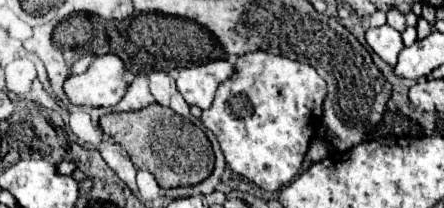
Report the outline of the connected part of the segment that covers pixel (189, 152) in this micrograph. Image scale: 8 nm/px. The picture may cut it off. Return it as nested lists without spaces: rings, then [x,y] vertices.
[[[150,104],[136,112],[110,112],[100,118],[100,126],[102,126],[104,134],[112,136],[116,140],[116,144],[120,144],[126,150],[126,154],[132,158],[134,166],[152,172],[162,188],[196,186],[202,180],[206,180],[214,170],[214,152],[212,152],[212,146],[210,146],[210,140],[206,138],[206,134],[194,122],[178,116],[176,112],[172,112],[170,108],[164,108],[160,104]]]

